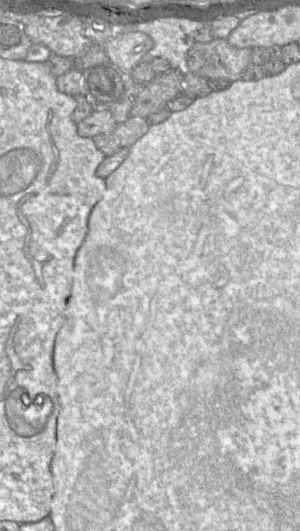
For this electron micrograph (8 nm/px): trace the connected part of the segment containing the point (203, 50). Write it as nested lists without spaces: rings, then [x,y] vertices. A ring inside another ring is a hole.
[[[213,38],[209,42],[195,42],[187,53],[189,71],[206,79],[239,80],[240,74],[250,63],[251,48],[234,47],[223,38]]]

